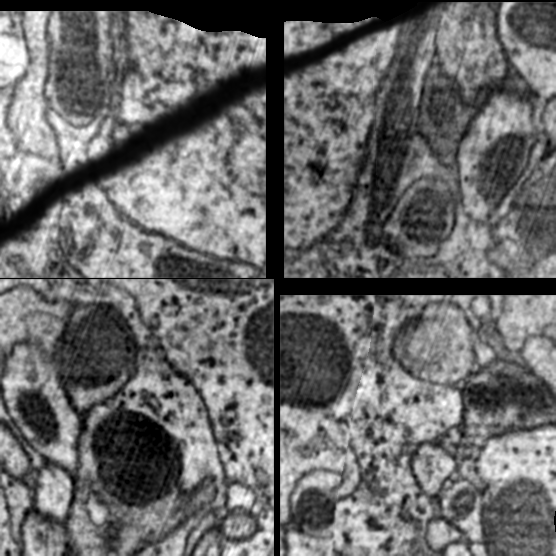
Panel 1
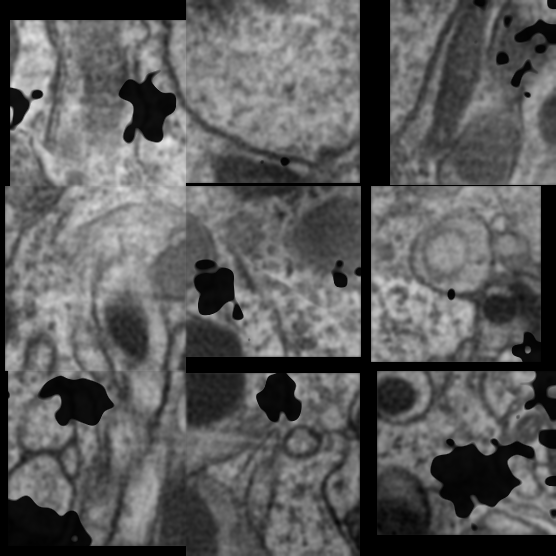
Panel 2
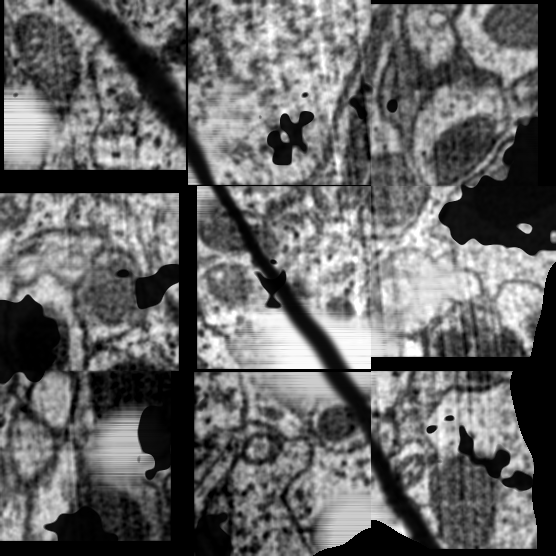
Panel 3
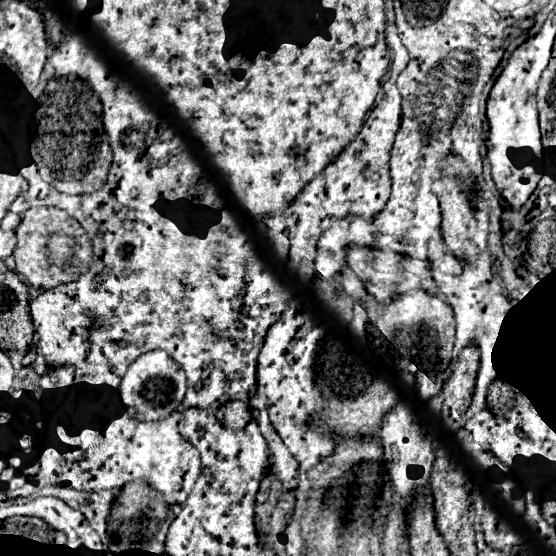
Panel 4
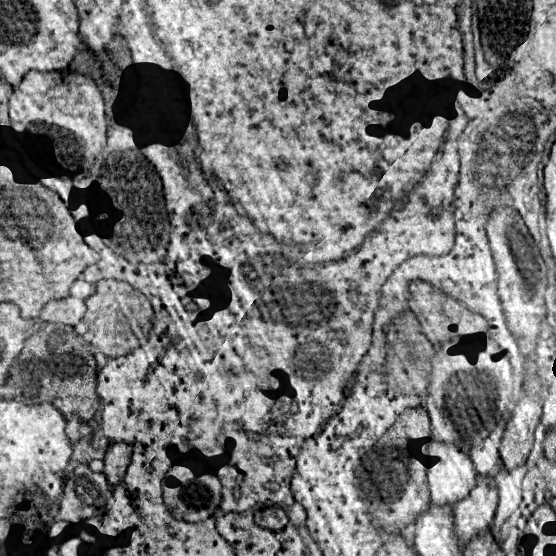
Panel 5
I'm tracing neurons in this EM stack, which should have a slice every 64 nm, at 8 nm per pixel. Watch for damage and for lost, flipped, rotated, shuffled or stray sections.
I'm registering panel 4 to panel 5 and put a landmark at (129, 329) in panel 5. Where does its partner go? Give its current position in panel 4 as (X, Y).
(64, 257)

